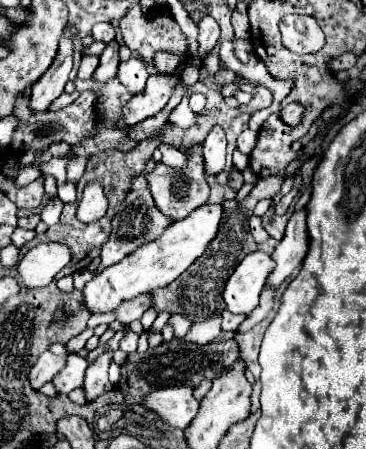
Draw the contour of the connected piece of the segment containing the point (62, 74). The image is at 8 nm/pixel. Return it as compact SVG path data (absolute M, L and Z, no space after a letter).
M64 29L64 35L60 39L58 55L50 69L32 85L32 97L30 97L30 109L36 113L44 113L50 103L64 93L64 85L68 83L68 75L72 69L72 35L74 29Z

